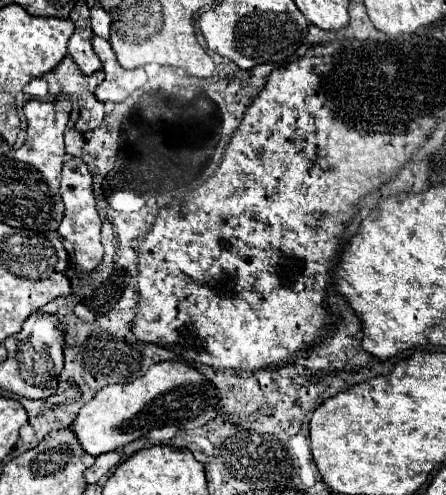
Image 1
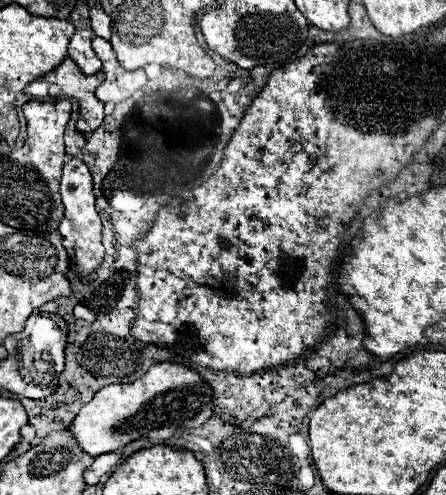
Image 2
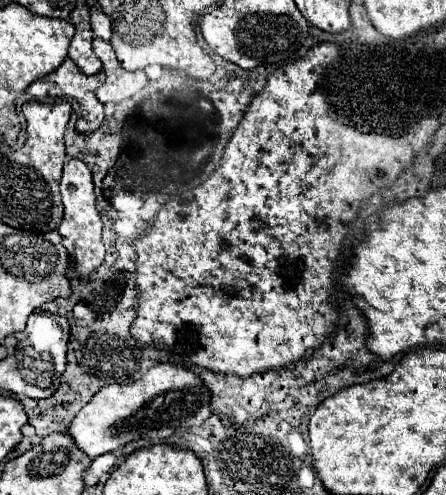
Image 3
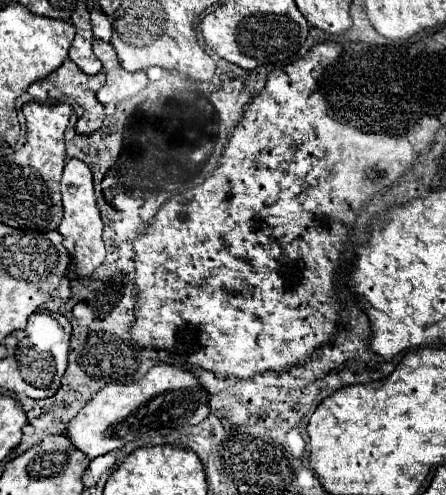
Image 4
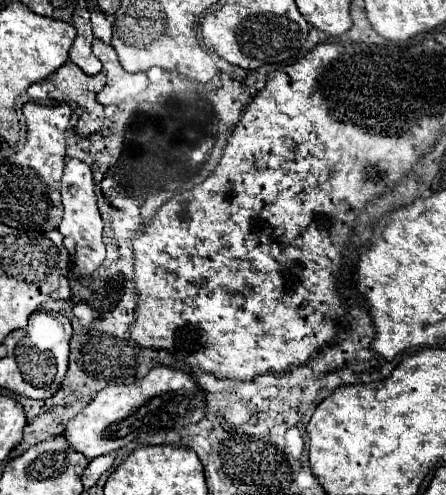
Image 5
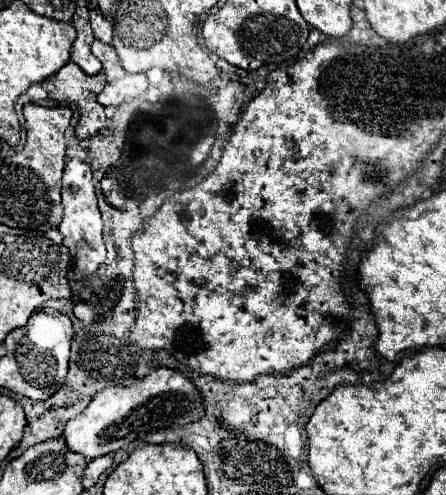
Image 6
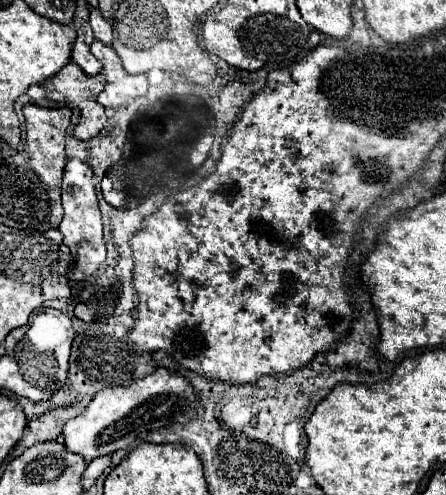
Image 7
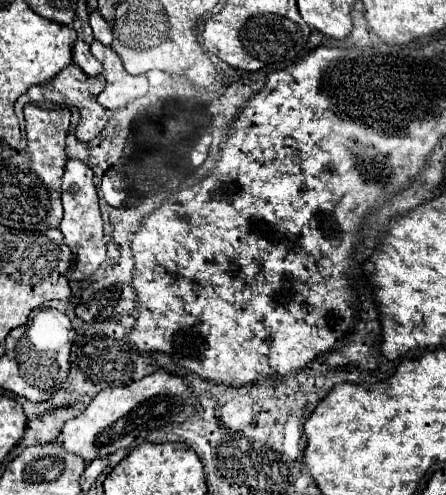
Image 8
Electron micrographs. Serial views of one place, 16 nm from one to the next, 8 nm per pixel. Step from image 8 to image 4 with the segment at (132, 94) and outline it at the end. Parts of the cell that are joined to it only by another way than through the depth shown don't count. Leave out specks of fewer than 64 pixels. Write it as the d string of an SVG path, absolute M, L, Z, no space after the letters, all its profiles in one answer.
M96 38L92 48L94 48L96 58L104 66L102 72L106 74L106 84L96 92L96 98L102 104L120 104L122 100L128 100L146 88L146 84L148 84L146 74L142 70L126 72L120 66L114 48L108 42Z

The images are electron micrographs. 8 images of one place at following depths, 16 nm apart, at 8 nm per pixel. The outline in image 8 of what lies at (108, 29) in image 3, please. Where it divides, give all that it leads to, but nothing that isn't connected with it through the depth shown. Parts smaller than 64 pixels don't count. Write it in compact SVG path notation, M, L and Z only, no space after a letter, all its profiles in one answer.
M94 10L94 12L90 14L90 26L92 26L94 38L96 38L98 42L102 42L104 46L110 46L110 44L112 44L112 26L110 26L110 22L106 22L106 20L100 16L98 10Z

